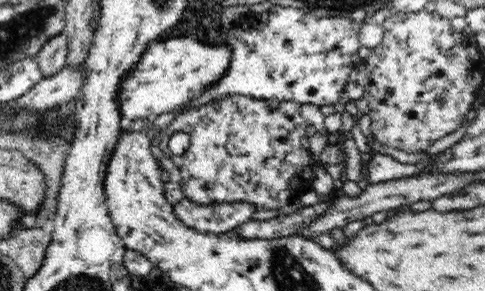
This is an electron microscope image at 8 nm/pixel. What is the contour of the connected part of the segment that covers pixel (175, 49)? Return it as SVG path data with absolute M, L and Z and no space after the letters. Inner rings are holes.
M168 37L154 40L141 54L134 70L121 82L119 107L127 122L146 118L150 114L163 115L190 104L226 73L232 51L228 44L202 43L199 39Z

